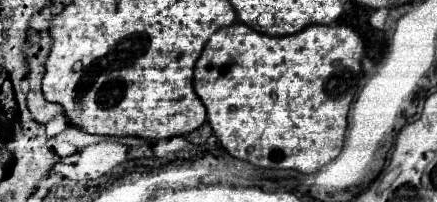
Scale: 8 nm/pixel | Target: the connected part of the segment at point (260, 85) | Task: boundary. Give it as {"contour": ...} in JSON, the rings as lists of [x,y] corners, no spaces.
{"contour":[[[235,22],[217,30],[205,44],[193,76],[193,88],[207,108],[207,120],[221,146],[235,158],[261,168],[289,168],[315,174],[343,150],[347,112],[359,90],[365,46],[359,34],[341,24],[307,26],[291,36],[263,36]]]}

